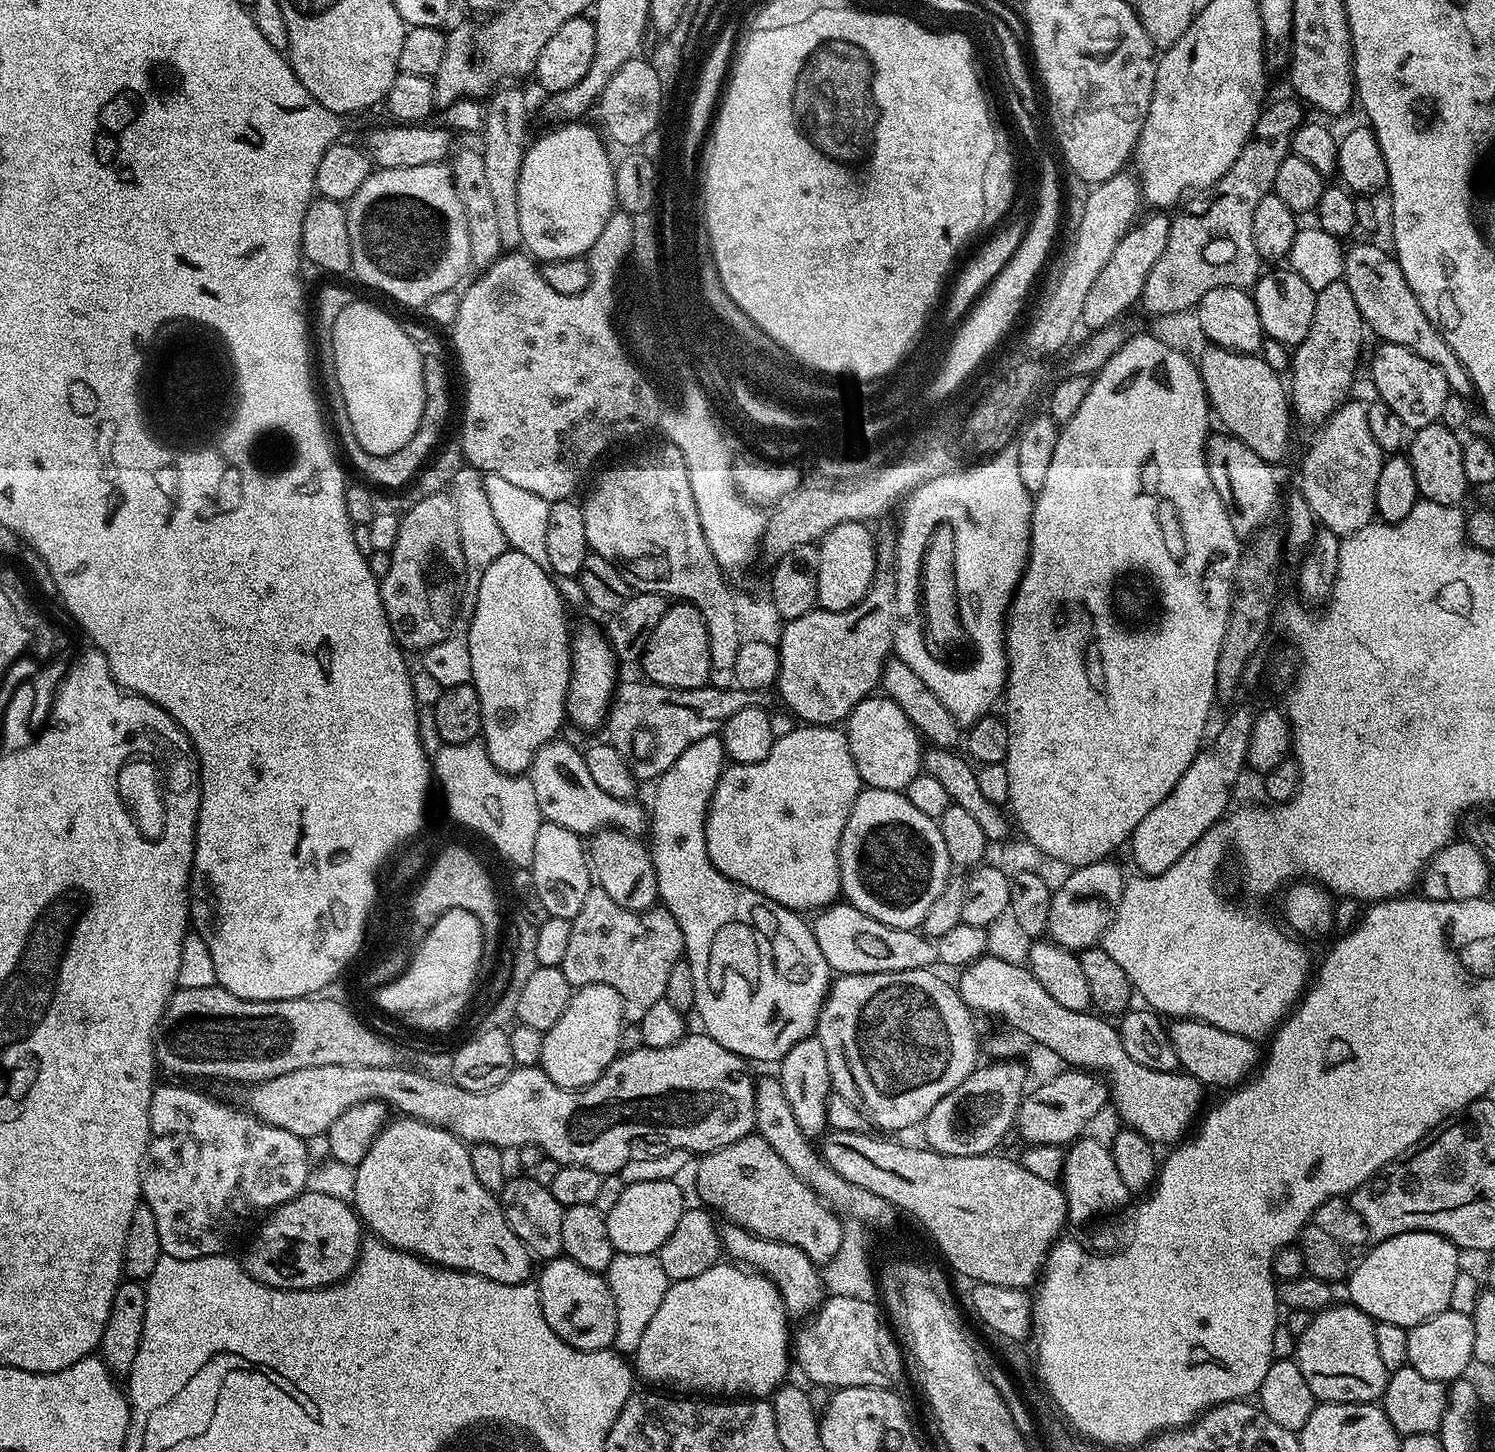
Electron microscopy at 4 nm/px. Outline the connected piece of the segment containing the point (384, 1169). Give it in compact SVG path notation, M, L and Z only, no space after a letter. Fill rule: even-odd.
M396 1118L385 1124L384 1129L374 1138L366 1158L355 1165L356 1177L352 1180L351 1203L363 1227L368 1228L373 1237L401 1248L442 1268L452 1268L455 1272L473 1272L482 1278L490 1278L503 1284L523 1284L534 1276L534 1257L527 1246L510 1230L499 1199L474 1178L470 1167L469 1145L450 1134L445 1128L427 1124L411 1118Z

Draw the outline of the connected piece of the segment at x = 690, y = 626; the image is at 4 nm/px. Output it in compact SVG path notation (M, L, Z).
M676 602L669 606L666 614L662 614L662 622L654 626L654 634L650 634L644 647L643 664L643 675L653 684L661 684L667 688L703 688L708 684L712 655L706 622L695 604Z

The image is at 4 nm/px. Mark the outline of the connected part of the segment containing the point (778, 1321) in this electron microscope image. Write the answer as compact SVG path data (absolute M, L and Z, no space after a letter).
M718 1262L714 1265L710 1270L706 1270L702 1274L698 1274L698 1278L686 1278L685 1280L678 1280L672 1283L669 1283L668 1289L666 1290L666 1298L662 1298L662 1306L658 1306L657 1312L654 1314L654 1318L650 1318L650 1323L646 1326L646 1330L642 1334L642 1342L638 1342L638 1346L636 1347L634 1353L634 1372L637 1377L640 1376L644 1380L653 1380L653 1385L656 1386L664 1386L660 1384L681 1384L684 1388L701 1388L701 1393L704 1394L716 1394L712 1392L729 1392L729 1397L736 1398L768 1398L771 1397L772 1393L776 1391L777 1388L780 1387L781 1384L785 1383L786 1377L784 1376L788 1372L788 1356L790 1360L790 1348L788 1352L788 1323L790 1323L790 1317L788 1315L787 1310L784 1309L784 1299L781 1298L780 1292L776 1288L776 1284L773 1280L770 1279L768 1276L763 1276L762 1273L749 1270L735 1262Z

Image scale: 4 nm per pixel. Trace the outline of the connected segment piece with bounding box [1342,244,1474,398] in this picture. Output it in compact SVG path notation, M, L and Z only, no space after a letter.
M1356 244L1352 249L1349 247L1344 254L1342 279L1346 286L1350 286L1350 294L1354 294L1354 303L1365 325L1371 331L1373 328L1383 343L1406 346L1406 350L1418 354L1418 358L1426 358L1430 366L1438 366L1438 370L1442 370L1442 378L1446 378L1449 393L1465 398L1473 395L1472 379L1470 374L1466 374L1466 366L1458 362L1446 338L1442 338L1430 318L1426 318L1422 306L1418 306L1418 298L1410 290L1391 251L1383 252L1376 244Z

